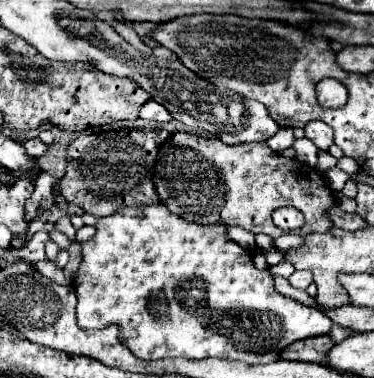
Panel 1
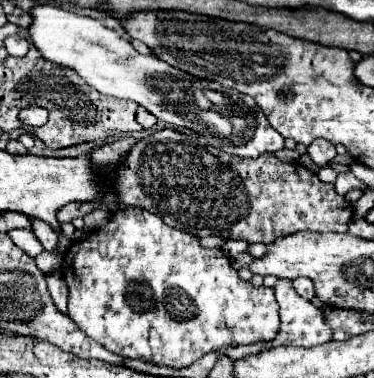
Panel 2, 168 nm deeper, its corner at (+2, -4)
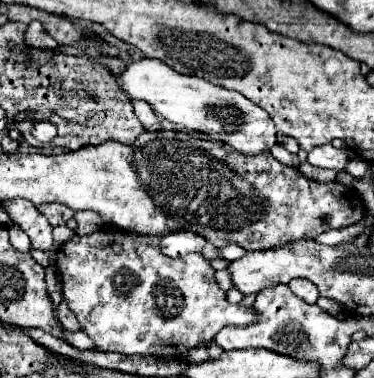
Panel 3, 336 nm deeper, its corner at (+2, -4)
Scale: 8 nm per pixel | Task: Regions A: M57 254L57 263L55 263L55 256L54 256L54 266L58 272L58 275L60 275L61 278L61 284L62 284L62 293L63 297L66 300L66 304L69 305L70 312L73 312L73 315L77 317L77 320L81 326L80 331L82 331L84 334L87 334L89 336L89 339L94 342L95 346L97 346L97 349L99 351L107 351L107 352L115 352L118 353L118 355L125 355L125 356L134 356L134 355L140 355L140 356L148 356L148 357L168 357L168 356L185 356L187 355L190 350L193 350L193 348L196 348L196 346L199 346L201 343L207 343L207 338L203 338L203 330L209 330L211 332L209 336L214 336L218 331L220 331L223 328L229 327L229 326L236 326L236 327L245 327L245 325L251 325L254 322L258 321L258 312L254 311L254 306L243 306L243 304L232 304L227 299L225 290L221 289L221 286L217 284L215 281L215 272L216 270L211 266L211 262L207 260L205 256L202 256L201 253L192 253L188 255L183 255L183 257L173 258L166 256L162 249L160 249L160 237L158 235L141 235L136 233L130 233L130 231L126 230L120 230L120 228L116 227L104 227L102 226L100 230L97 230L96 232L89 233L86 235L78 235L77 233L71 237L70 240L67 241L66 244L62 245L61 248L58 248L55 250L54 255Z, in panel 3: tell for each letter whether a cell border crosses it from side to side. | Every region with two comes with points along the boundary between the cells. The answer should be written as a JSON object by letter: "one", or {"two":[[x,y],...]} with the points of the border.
{"A":"one"}

